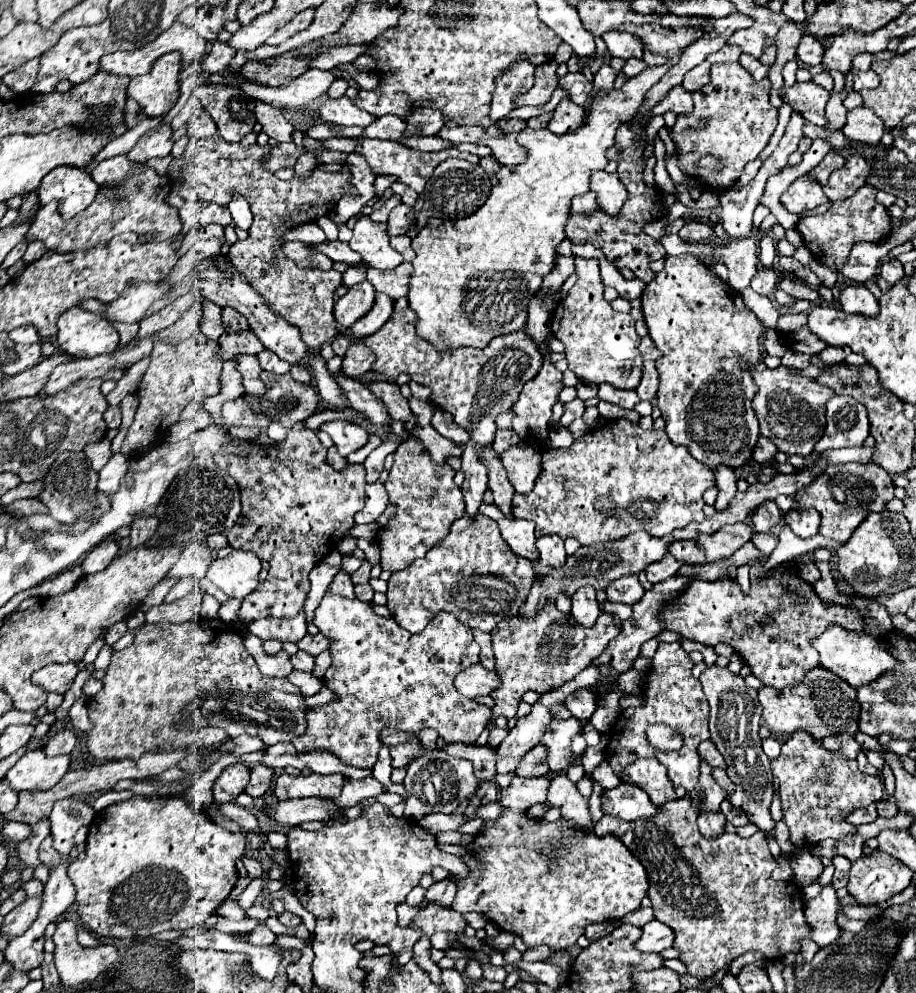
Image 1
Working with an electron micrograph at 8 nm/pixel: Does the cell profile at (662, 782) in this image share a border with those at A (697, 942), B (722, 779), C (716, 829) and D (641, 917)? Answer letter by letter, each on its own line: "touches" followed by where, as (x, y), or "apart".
A: touches (668, 801)
B: apart
C: apart
D: apart

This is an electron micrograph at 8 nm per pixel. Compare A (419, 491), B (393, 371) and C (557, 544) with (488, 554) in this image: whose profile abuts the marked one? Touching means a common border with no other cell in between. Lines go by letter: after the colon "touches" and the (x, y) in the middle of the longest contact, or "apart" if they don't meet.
A: touches (431, 548)
B: touches (470, 516)
C: touches (533, 569)

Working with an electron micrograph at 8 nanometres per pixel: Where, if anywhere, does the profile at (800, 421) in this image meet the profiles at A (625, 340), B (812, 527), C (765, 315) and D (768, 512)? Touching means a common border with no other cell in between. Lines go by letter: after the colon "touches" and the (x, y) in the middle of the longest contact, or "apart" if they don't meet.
A: apart
B: apart
C: apart
D: apart

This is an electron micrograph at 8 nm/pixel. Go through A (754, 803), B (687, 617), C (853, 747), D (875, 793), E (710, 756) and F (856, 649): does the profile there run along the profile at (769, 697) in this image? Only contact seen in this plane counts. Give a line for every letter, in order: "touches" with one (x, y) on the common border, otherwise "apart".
A: touches (760, 706)
B: touches (792, 686)
C: touches (838, 734)
D: touches (806, 731)
E: apart
F: touches (838, 676)

